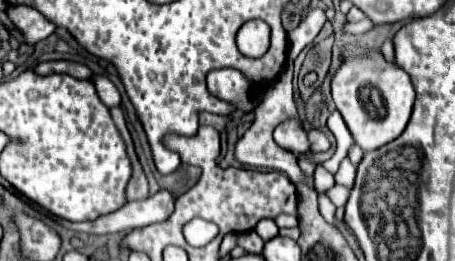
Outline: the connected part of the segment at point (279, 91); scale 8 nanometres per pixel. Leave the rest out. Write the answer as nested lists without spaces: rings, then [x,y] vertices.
[[[289,61],[289,63],[285,65],[283,73],[277,77],[277,81],[265,91],[263,99],[257,103],[257,107],[255,107],[255,121],[253,121],[253,125],[245,131],[245,135],[237,141],[235,157],[237,157],[241,163],[251,165],[251,167],[267,167],[267,169],[283,171],[283,173],[289,177],[289,181],[297,185],[299,181],[307,183],[305,173],[299,169],[295,155],[289,153],[289,151],[285,151],[285,149],[281,149],[281,147],[273,141],[273,137],[271,137],[275,125],[279,125],[279,123],[283,123],[283,121],[297,119],[297,121],[301,123],[299,113],[297,113],[297,107],[295,107],[295,101],[293,101],[293,85],[291,85],[291,81],[293,81],[293,63]]]

